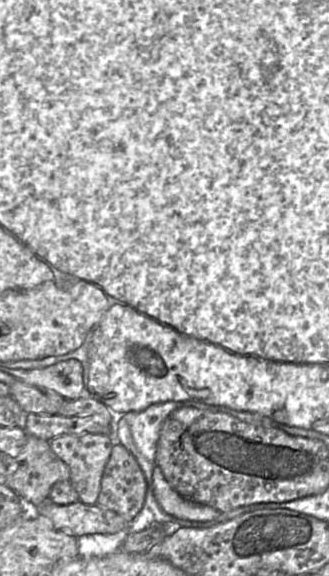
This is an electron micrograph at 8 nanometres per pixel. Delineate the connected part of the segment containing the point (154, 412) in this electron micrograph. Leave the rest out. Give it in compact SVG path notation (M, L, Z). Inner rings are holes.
M167 401L153 404L142 411L128 412L121 417L129 425L132 439L138 451L149 461L156 458L157 443L164 420L174 410L185 406L214 412L214 409L223 411L237 411L224 406L210 405L197 401Z

